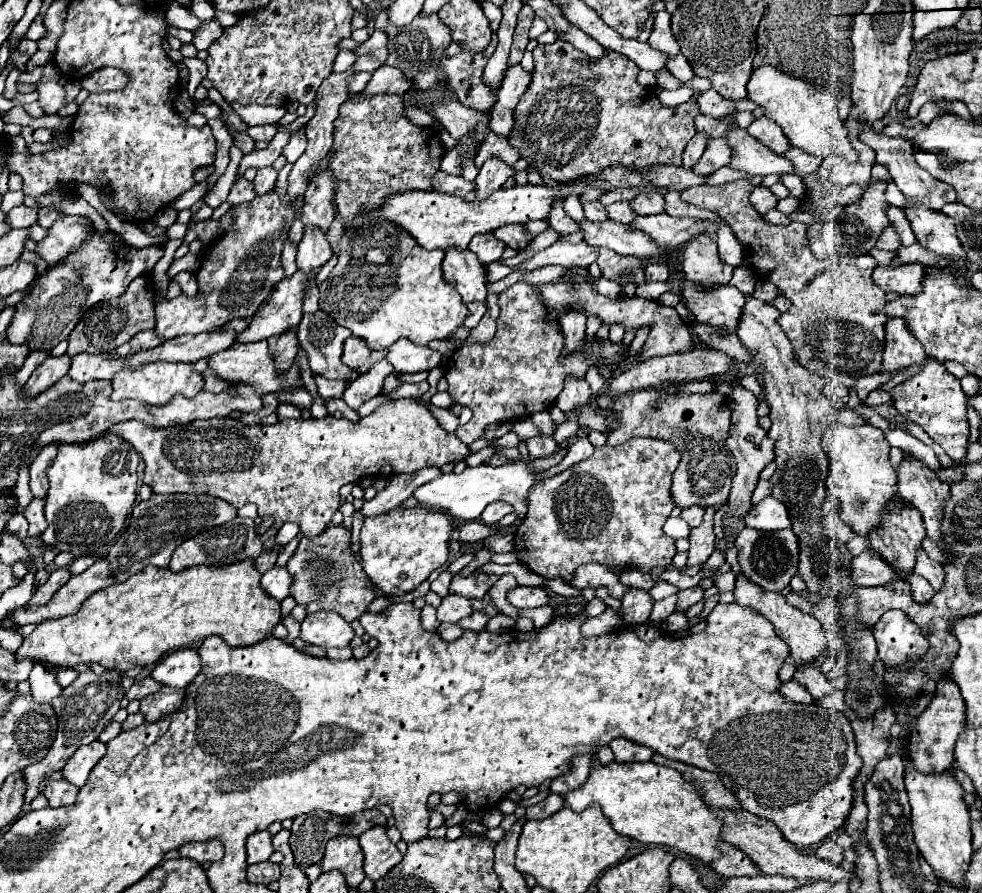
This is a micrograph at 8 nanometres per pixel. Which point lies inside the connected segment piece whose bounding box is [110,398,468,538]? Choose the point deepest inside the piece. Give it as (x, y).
(293, 470)

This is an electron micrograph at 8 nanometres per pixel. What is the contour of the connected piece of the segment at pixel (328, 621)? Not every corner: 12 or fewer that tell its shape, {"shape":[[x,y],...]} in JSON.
{"shape":[[314,612],[300,638],[322,648],[346,648],[354,630],[338,612]]}

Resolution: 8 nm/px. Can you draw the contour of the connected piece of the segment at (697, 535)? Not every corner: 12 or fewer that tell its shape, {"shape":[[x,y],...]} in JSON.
{"shape":[[714,508],[692,528],[688,566],[702,566],[714,552]]}

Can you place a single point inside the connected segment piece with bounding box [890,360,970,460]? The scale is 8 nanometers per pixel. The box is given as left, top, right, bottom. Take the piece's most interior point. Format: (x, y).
(934, 399)

